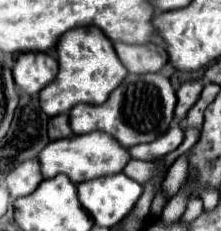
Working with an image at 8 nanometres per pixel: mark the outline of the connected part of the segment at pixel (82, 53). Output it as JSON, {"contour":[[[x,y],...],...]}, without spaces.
{"contour":[[[78,27],[62,35],[56,47],[56,55],[60,71],[56,79],[48,83],[38,95],[40,107],[48,117],[68,113],[78,103],[92,103],[92,105],[104,103],[110,91],[114,91],[128,73],[126,67],[120,63],[112,41],[96,27]]]}

